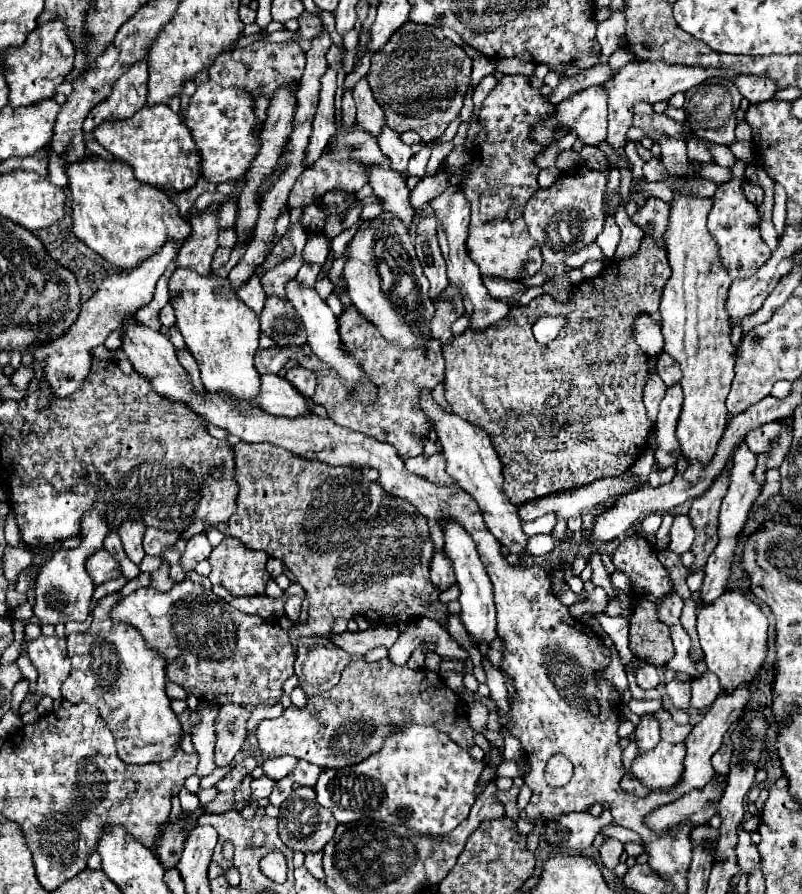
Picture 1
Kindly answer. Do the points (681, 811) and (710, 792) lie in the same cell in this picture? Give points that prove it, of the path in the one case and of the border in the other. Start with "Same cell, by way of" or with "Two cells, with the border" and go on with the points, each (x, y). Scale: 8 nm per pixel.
Same cell, by way of (697, 805)

